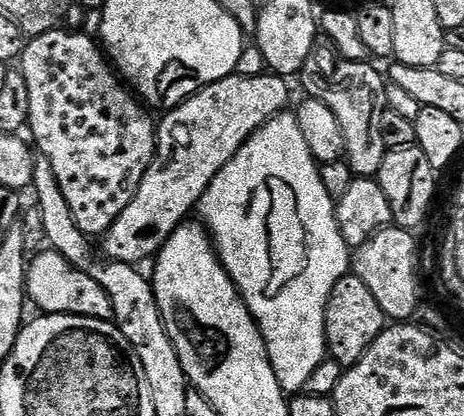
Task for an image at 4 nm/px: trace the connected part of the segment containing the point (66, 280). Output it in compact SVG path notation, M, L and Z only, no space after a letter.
M51 247L37 252L27 262L28 279L26 282L26 297L29 302L37 305L41 314L69 313L75 317L89 317L90 319L102 319L112 321L112 304L110 295L89 273L80 269L73 269L65 257L58 255Z

